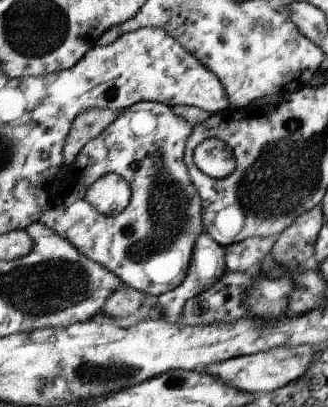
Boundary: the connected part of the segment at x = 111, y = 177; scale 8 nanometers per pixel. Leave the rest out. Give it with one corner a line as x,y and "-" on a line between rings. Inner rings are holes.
107,173
91,185
85,200
91,203
95,214
109,217
121,215
131,205
132,195
132,187
125,177

